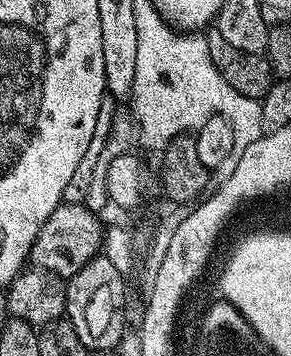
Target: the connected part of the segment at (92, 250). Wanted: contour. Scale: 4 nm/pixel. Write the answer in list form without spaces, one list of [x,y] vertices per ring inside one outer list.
[[[63,202],[59,204],[56,210],[52,210],[48,222],[44,222],[44,226],[40,226],[40,234],[36,234],[36,242],[30,251],[29,263],[35,269],[41,270],[51,276],[59,278],[75,276],[92,257],[99,255],[103,251],[104,224],[101,224],[98,219],[99,217],[91,208],[86,207],[85,203]]]

